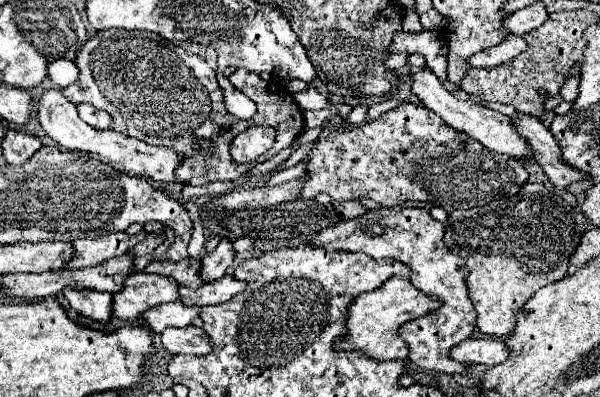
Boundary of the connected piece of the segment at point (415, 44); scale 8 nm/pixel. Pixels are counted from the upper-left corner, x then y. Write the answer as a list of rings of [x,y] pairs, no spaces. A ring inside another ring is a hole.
[[[401,31],[393,39],[391,53],[421,53],[427,59],[427,67],[443,81],[447,77],[447,41],[443,31],[407,33]]]

